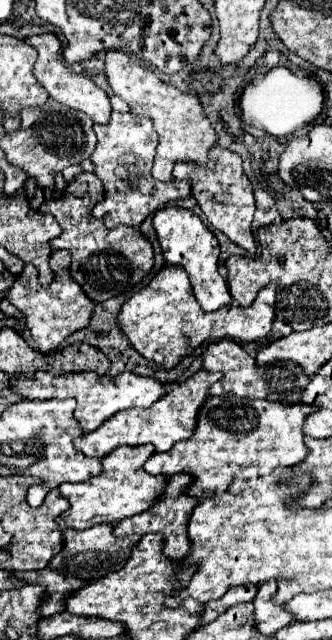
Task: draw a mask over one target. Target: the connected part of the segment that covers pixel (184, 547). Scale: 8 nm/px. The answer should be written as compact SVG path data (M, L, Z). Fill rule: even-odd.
M174 474L168 478L168 484L164 488L164 492L158 496L158 500L142 514L136 514L128 520L122 520L114 526L114 536L128 536L128 534L138 534L142 536L144 532L162 532L164 534L164 556L168 556L168 560L182 560L188 554L188 534L184 532L184 524L188 522L188 512L192 512L192 508L198 504L196 498L186 496L184 488L192 482L192 476L188 474Z

